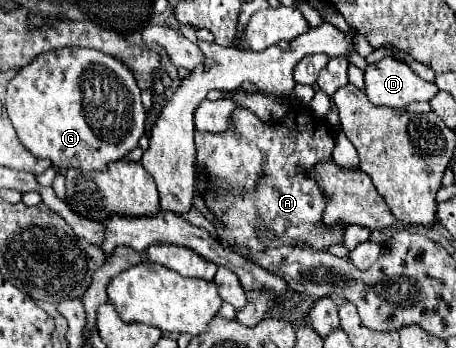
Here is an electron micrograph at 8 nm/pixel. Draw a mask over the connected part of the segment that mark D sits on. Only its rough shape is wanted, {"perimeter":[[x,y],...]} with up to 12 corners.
{"perimeter":[[384,57],[364,69],[370,103],[430,101],[438,87]]}

